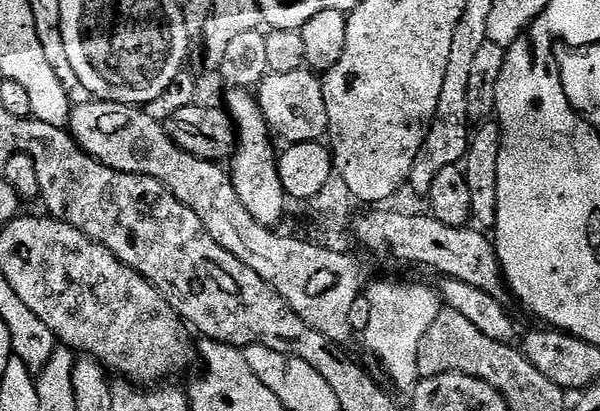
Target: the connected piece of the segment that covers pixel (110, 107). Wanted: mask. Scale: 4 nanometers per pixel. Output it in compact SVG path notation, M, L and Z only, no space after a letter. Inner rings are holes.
M93 99L71 111L68 130L85 153L117 171L143 174L160 180L171 190L172 180L182 180L194 170L216 170L217 161L196 157L179 148L168 135L165 125L141 107L120 100Z

